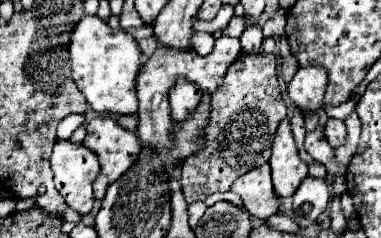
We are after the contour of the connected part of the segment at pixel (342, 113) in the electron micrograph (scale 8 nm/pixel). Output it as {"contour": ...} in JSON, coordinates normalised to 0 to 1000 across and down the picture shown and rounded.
{"contour":[[[919,412],[919,420],[908,420],[903,437],[856,445],[850,462],[856,462],[856,479],[861,479],[866,496],[892,496],[892,504],[903,504],[903,496],[913,496],[913,487],[929,471],[929,445],[934,445],[934,420]]]}

